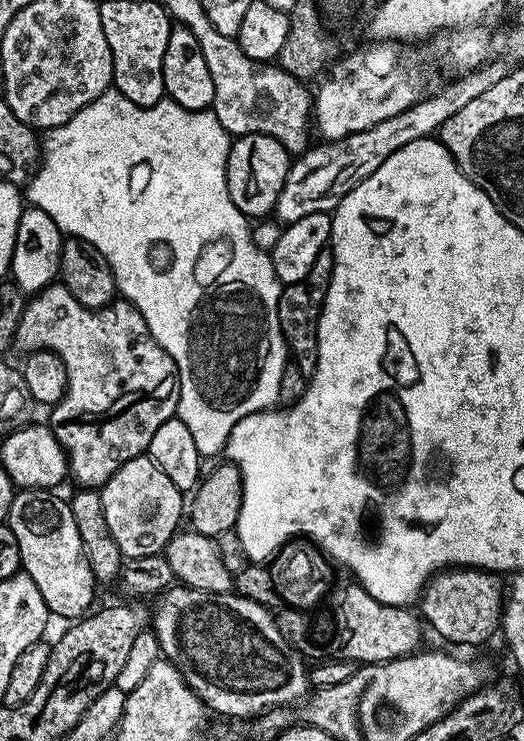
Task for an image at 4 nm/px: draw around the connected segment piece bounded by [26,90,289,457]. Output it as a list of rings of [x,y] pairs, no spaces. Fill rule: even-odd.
[[[107,90],[85,108],[78,110],[64,125],[58,125],[46,132],[42,140],[42,155],[38,167],[31,173],[26,184],[26,200],[31,207],[40,208],[50,214],[50,218],[54,218],[54,222],[60,227],[61,233],[90,242],[90,246],[94,246],[94,250],[98,250],[102,258],[106,258],[116,279],[117,289],[130,298],[131,304],[142,314],[149,334],[159,342],[162,350],[166,350],[166,354],[170,354],[170,358],[174,358],[180,390],[180,396],[176,399],[176,416],[186,422],[201,457],[219,457],[227,449],[230,430],[234,430],[234,426],[238,426],[242,418],[255,412],[267,412],[277,403],[278,384],[289,359],[289,349],[284,343],[284,335],[278,322],[278,302],[282,285],[278,274],[274,274],[271,255],[259,249],[252,241],[249,217],[243,216],[230,198],[227,170],[229,147],[228,132],[220,127],[211,111],[186,110],[167,98],[149,108],[140,108],[120,92]]]

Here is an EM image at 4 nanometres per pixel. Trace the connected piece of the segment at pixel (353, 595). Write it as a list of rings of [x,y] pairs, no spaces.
[[[351,583],[331,589],[332,633],[328,636],[327,655],[333,660],[350,660],[360,666],[413,655],[421,647],[421,617],[411,607],[378,602],[378,598],[361,588],[359,583]]]

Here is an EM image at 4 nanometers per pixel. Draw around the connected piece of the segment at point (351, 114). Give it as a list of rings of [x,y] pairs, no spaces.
[[[376,42],[371,46],[373,48],[368,48],[365,52],[356,52],[348,57],[345,55],[335,65],[337,68],[331,69],[332,77],[320,89],[315,89],[314,128],[315,131],[316,128],[320,131],[321,141],[341,140],[350,134],[358,134],[378,122],[386,122],[386,118],[394,118],[394,114],[402,114],[402,110],[406,110],[425,95],[424,83],[428,80],[428,72],[424,69],[423,54],[416,49],[419,47],[405,46],[400,42]]]

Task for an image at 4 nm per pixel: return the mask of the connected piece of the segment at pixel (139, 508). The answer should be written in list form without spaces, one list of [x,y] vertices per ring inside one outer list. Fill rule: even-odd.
[[[147,454],[130,458],[130,462],[118,466],[99,493],[102,514],[106,514],[106,526],[118,544],[121,557],[130,560],[161,555],[170,538],[181,527],[186,514],[185,493],[180,492],[178,486],[162,474],[162,470],[158,470]]]

